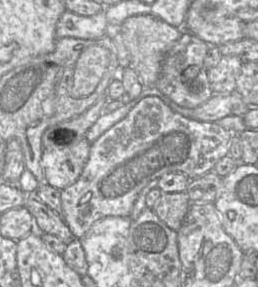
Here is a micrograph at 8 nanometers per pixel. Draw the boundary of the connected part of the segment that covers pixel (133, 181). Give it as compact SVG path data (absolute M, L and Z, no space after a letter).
M148 96L143 98L122 120L114 124L110 129L105 131L99 138L97 138L97 140L91 143L89 157L81 175L74 184L61 190L63 220L68 225L74 239L80 239L89 230L92 224L99 219L107 216L129 217L139 193L149 182L158 180L163 175L168 173L183 173L191 180L212 171L215 164L221 158L228 155L229 141L232 135L233 133L219 126L217 122L197 121L186 118L174 112L168 105L166 105L160 98L156 96Z

